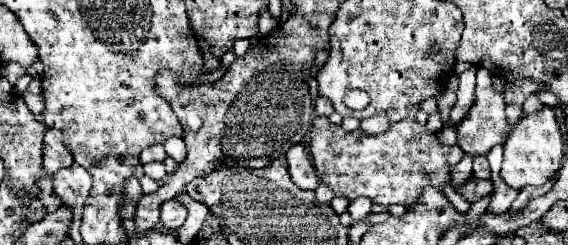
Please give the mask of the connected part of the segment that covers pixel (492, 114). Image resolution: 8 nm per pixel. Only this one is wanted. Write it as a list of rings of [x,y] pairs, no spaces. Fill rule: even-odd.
[[[478,67],[476,71],[476,87],[475,100],[473,107],[469,109],[467,117],[457,123],[457,145],[469,153],[469,155],[487,155],[495,145],[503,145],[507,139],[507,129],[509,129],[509,121],[505,115],[505,99],[503,93],[499,93],[493,85],[493,75],[489,70]]]

